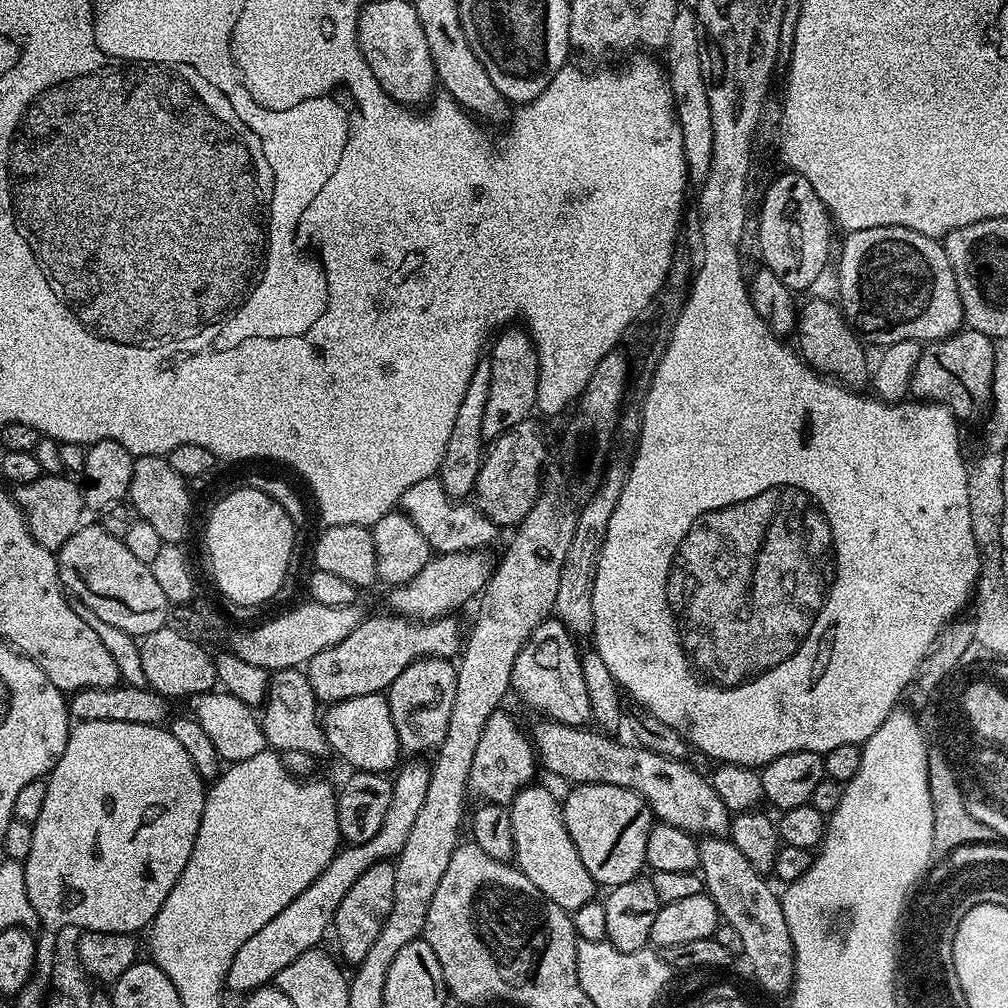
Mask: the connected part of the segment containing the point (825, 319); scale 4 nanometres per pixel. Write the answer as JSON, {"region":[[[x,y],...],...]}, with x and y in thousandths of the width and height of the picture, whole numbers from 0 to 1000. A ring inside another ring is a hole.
{"region":[[[802,298],[793,303],[788,337],[798,358],[818,375],[846,387],[856,386],[863,377],[863,359],[857,350],[858,338],[838,315],[836,309],[821,298]]]}

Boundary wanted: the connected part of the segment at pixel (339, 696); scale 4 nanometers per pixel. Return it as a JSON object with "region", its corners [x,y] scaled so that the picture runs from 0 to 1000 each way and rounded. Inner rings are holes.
{"region":[[[384,609],[385,611],[369,611],[358,614],[355,622],[349,626],[347,633],[339,633],[335,641],[327,641],[319,645],[319,649],[312,649],[312,653],[304,660],[304,670],[311,688],[318,699],[334,698],[343,692],[355,692],[359,688],[381,687],[407,661],[407,657],[417,655],[420,651],[438,651],[448,653],[457,646],[458,627],[451,610],[437,611],[434,615],[406,615],[403,611]]]}

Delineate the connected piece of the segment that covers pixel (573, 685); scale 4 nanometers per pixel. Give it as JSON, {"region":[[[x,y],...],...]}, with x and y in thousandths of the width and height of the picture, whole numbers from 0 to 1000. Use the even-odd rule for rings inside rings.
{"region":[[[554,613],[540,615],[528,627],[526,638],[522,639],[511,654],[507,663],[507,686],[523,700],[536,706],[543,713],[552,714],[556,718],[580,721],[587,714],[587,704],[585,702],[585,692],[581,684],[581,675],[578,672],[575,657],[576,648],[570,641],[570,634],[566,627]]]}

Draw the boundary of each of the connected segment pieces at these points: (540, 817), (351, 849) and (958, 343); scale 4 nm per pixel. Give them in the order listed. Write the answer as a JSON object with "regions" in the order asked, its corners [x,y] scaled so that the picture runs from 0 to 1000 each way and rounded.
{"regions":[[[[525,780],[517,782],[507,796],[508,822],[510,823],[511,860],[515,861],[546,895],[568,907],[575,900],[592,892],[593,878],[585,871],[585,863],[577,859],[573,851],[573,839],[565,831],[560,818],[560,807],[557,795],[544,782]]],[[[405,752],[396,759],[389,774],[387,800],[383,803],[383,812],[379,812],[379,823],[375,823],[375,827],[363,835],[338,840],[319,863],[319,867],[315,867],[315,871],[312,871],[312,875],[308,875],[308,879],[304,879],[304,883],[300,883],[300,887],[296,887],[296,891],[292,891],[292,895],[288,895],[284,903],[280,903],[280,907],[268,911],[268,915],[264,915],[264,919],[260,919],[256,927],[251,927],[238,939],[236,946],[232,946],[224,973],[227,981],[249,986],[254,980],[271,975],[276,965],[284,962],[284,958],[288,958],[292,950],[314,939],[324,925],[326,928],[335,899],[339,891],[343,891],[343,883],[347,883],[347,879],[351,879],[351,875],[355,875],[355,871],[359,871],[359,867],[363,867],[367,859],[396,850],[403,839],[403,831],[407,831],[407,822],[415,813],[415,807],[419,805],[419,796],[423,796],[423,784],[427,780],[428,761],[417,754],[420,753]]],[[[957,324],[938,337],[918,340],[907,363],[904,392],[914,399],[932,399],[945,410],[960,409],[967,401],[979,402],[984,396],[987,363],[986,337]]]]}

